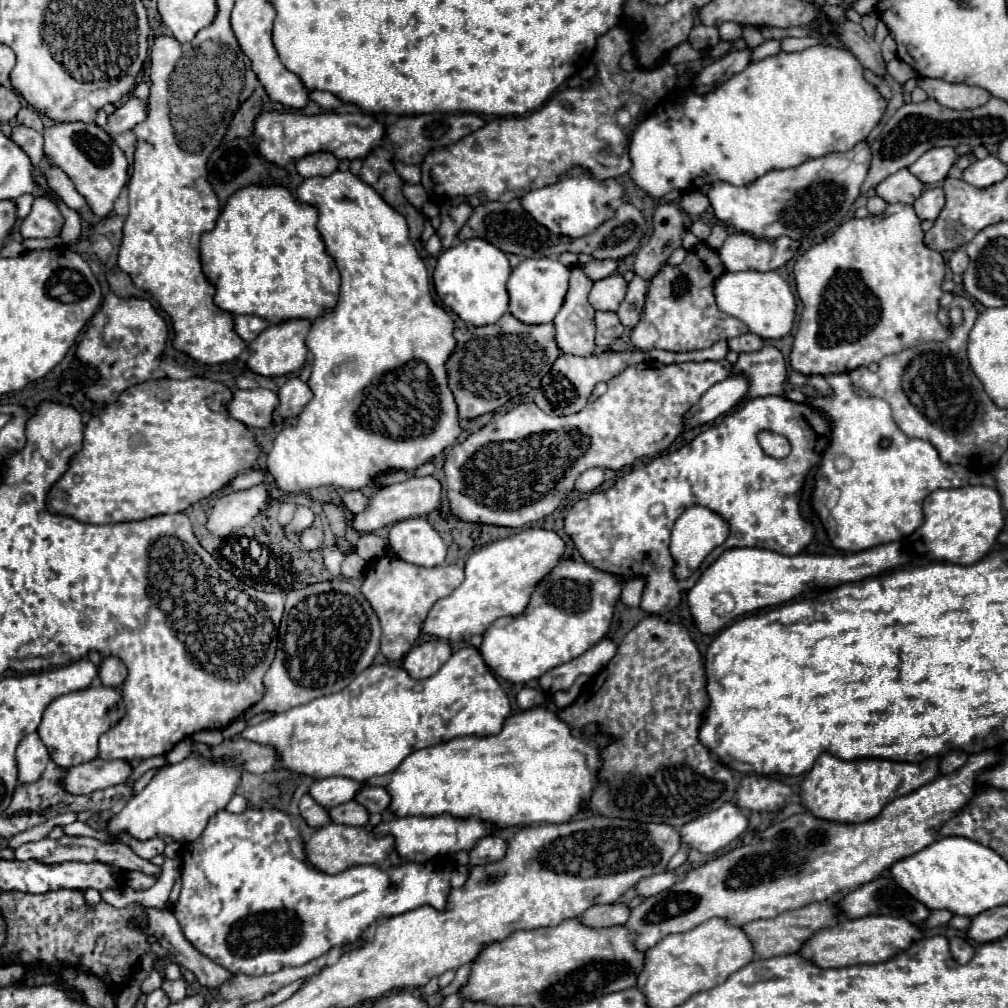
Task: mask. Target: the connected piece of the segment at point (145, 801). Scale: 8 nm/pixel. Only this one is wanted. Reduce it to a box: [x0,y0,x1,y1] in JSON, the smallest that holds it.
[106,755,240,843]

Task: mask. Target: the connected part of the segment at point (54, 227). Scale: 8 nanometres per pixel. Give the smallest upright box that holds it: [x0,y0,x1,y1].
[20,195,64,239]

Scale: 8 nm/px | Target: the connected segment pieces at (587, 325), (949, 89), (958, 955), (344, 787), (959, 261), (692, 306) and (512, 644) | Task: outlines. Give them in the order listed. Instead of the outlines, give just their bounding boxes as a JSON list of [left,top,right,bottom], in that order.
[[554,267,596,357],[918,79,990,109],[950,937,974,963],[310,777,366,809],[950,249,970,273],[632,241,748,351],[480,559,622,683]]

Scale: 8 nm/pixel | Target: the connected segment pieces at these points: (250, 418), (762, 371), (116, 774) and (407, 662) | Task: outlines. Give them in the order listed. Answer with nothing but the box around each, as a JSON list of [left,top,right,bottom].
[[230,389,280,429],[732,345,786,399],[64,757,132,793],[404,639,452,679]]

